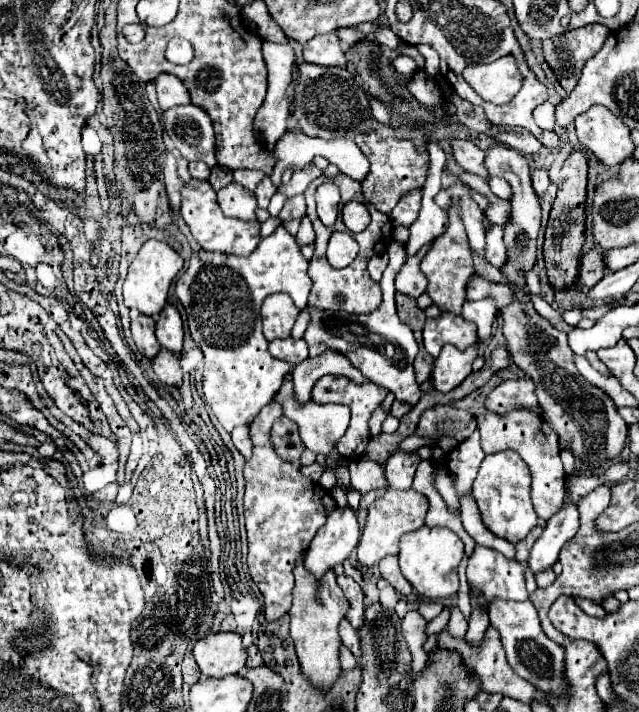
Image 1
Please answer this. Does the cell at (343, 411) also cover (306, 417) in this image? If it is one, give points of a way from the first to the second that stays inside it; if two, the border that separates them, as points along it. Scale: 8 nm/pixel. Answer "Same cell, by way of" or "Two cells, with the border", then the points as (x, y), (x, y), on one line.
Same cell, by way of (324, 413)

